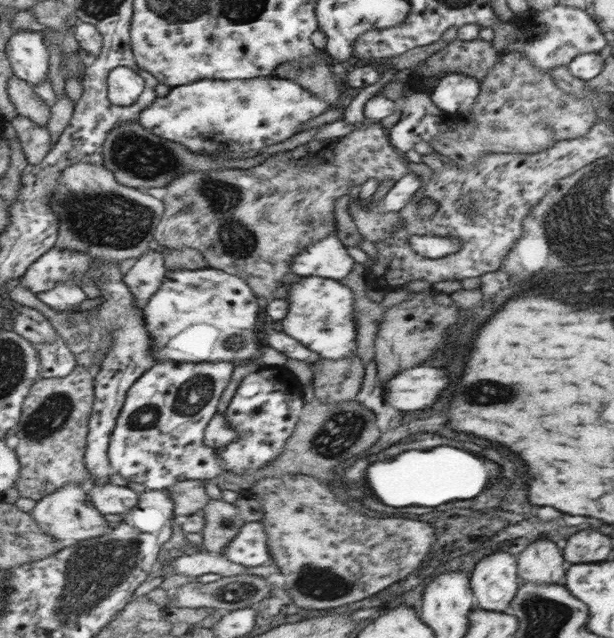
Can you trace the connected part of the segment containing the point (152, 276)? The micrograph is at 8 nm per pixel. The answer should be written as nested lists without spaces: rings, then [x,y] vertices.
[[[151,251],[140,259],[134,268],[125,276],[130,284],[137,304],[146,308],[152,298],[161,290],[167,280],[169,269],[165,254]]]

